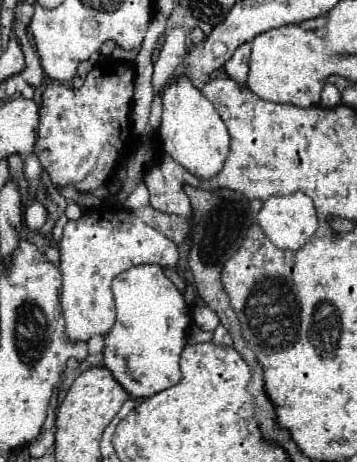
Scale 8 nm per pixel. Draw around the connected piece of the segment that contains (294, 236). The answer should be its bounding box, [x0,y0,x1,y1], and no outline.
[257,192,321,250]

